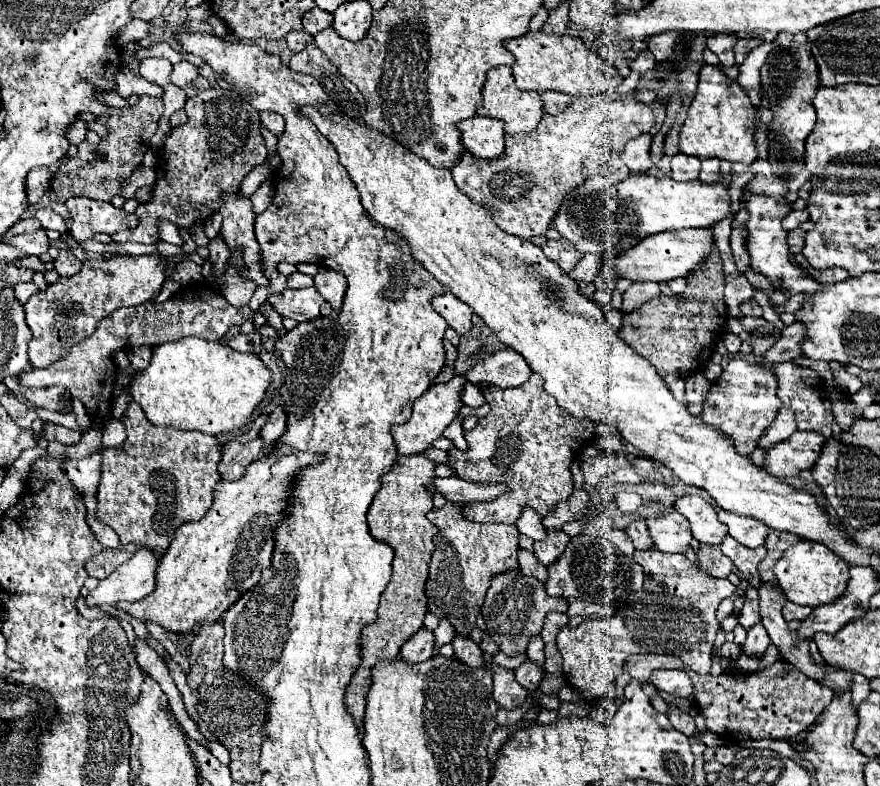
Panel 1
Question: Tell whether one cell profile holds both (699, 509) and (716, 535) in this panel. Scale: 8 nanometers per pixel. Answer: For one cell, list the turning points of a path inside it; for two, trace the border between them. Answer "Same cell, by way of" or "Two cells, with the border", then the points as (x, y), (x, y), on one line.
Same cell, by way of (708, 514)

